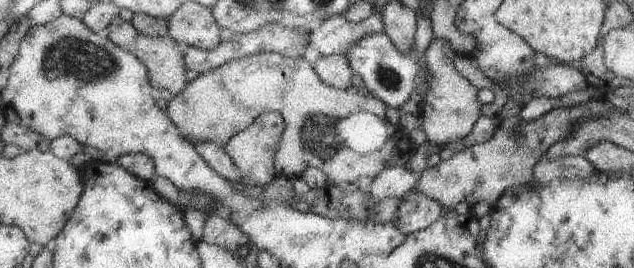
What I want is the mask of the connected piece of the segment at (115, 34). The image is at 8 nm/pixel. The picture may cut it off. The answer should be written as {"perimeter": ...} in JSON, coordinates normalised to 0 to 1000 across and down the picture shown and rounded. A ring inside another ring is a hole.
{"perimeter":[[[188,63],[178,78],[170,104],[174,119],[172,142],[181,164],[191,168],[191,179],[200,194],[216,205],[222,231],[233,254],[238,313],[248,340],[252,328],[265,332],[273,354],[282,351],[293,336],[295,313],[301,302],[303,284],[295,261],[292,239],[290,198],[282,187],[282,172],[276,172],[279,157],[263,131],[257,142],[240,138],[229,123],[219,119],[208,78],[189,71]]]}

